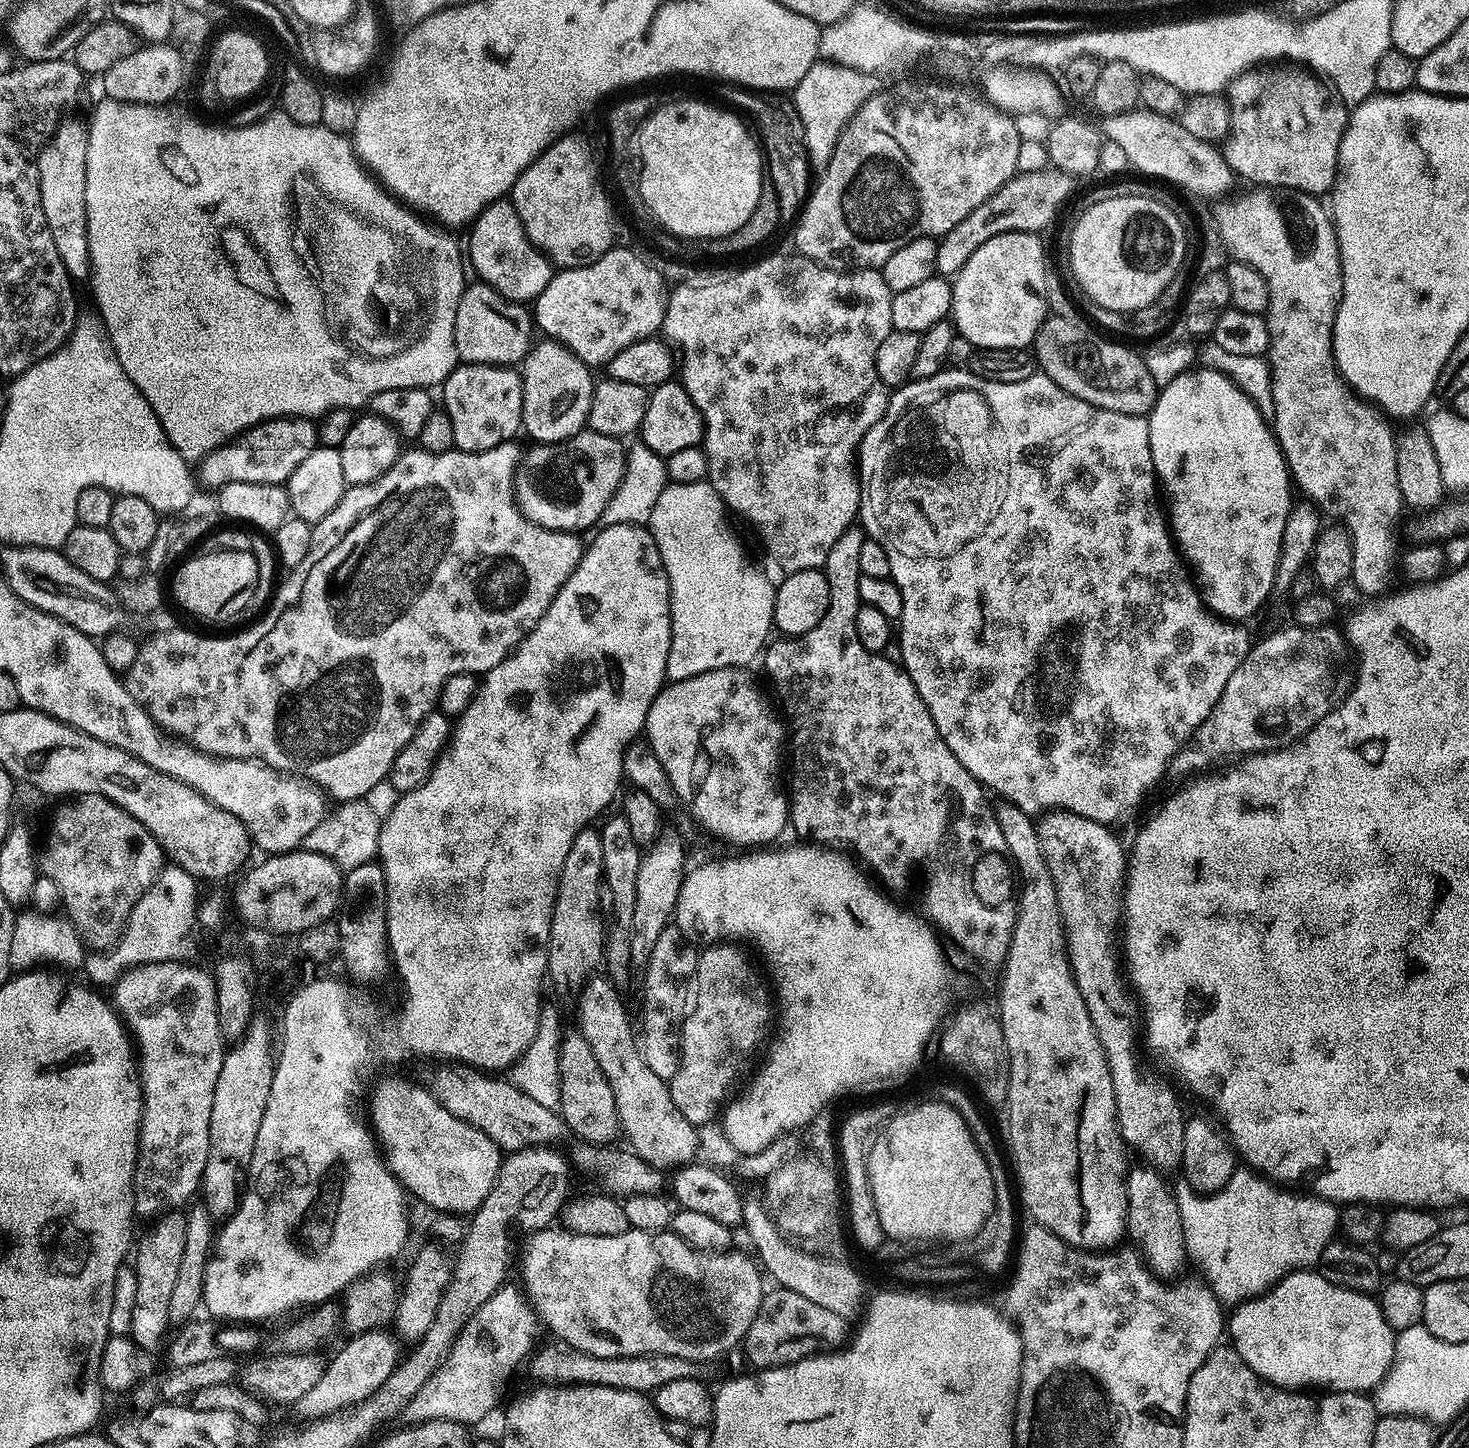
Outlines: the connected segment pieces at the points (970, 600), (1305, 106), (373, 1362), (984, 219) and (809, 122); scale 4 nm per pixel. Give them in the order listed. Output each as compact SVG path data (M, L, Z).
M893 330L890 334L886 334L882 346L878 346L876 369L878 370L878 378L884 387L895 390L899 384L906 382L908 384L902 385L897 392L893 391L889 395L887 408L883 412L882 418L876 422L878 426L888 426L888 430L886 430L886 434L888 434L888 462L884 464L884 460L876 460L876 464L880 464L880 468L872 468L872 472L868 472L868 476L864 476L862 479L872 480L872 484L876 484L876 492L880 492L880 504L896 504L896 508L884 508L884 512L888 512L888 520L880 520L880 508L868 508L868 516L876 516L876 520L868 520L868 527L864 531L871 539L878 541L882 550L886 550L892 567L891 579L895 580L902 594L898 641L905 659L903 669L910 674L922 702L926 702L926 710L930 710L930 718L934 718L934 726L938 726L938 734L942 734L942 738L946 742L946 746L950 746L954 758L958 758L958 762L962 762L962 766L966 766L966 770L970 770L972 777L979 784L983 784L989 793L995 794L997 792L1001 796L999 798L1001 801L1012 804L1013 807L1022 810L1031 818L1059 810L1073 812L1099 824L1116 826L1119 820L1126 819L1147 798L1148 791L1160 779L1165 779L1168 766L1177 752L1195 737L1200 723L1208 717L1210 710L1214 710L1218 698L1222 698L1222 690L1226 690L1226 682L1230 682L1230 674L1234 674L1234 670L1238 670L1238 666L1248 653L1250 639L1248 640L1248 632L1244 629L1247 627L1239 626L1234 622L1225 622L1220 617L1212 615L1205 608L1204 601L1200 599L1193 577L1174 543L1169 521L1162 511L1161 501L1160 504L1156 501L1158 481L1150 454L1150 430L1145 417L1118 414L1114 410L1102 410L1098 406L1090 406L1090 402L1082 402L1082 398L1074 398L1074 394L1062 390L1062 386L1058 386L1043 374L1022 378L1022 382L990 382L983 380L981 376L976 376L971 370L945 370L925 380L910 379L914 366L914 354L918 354L920 337L921 333L919 332Z
M1264 70L1244 72L1226 89L1226 99L1232 111L1232 129L1222 144L1224 161L1239 179L1241 176L1249 180L1252 186L1304 192L1313 198L1323 197L1323 192L1324 195L1331 193L1332 183L1336 180L1338 150L1348 125L1349 109L1315 75L1300 70L1296 70L1296 73L1260 71Z
M377 1326L357 1331L353 1340L346 1341L333 1354L332 1361L329 1359L325 1363L322 1378L318 1378L318 1382L302 1394L300 1401L294 1405L295 1411L300 1411L304 1418L319 1418L370 1398L370 1394L374 1394L374 1390L390 1378L402 1359L401 1341L391 1331L383 1332L382 1328Z
M1045 170L1042 172L1021 172L1007 180L997 192L978 210L970 210L954 230L939 237L938 258L936 259L936 270L945 278L955 278L966 266L970 254L982 246L982 242L990 242L998 234L1007 232L1034 232L1039 233L1056 216L1056 211L1064 204L1074 184L1073 177L1065 176L1063 172Z
M820 60L812 64L802 82L791 89L790 103L798 110L798 118L802 118L804 145L808 151L808 163L813 169L822 170L830 162L834 146L850 117L877 92L876 80L873 73Z

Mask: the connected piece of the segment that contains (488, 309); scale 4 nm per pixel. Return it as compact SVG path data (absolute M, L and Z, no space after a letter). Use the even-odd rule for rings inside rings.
M483 282L469 283L458 302L458 314L454 314L454 346L457 357L465 364L502 364L516 366L528 355L534 343L534 320L523 303L508 300L498 290Z

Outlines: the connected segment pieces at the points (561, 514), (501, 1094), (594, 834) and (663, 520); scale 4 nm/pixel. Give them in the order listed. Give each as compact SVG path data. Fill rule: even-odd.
M591 430L579 432L560 444L537 444L527 449L516 477L516 498L524 517L533 524L558 530L559 532L583 533L583 528L595 529L600 524L600 516L606 510L610 498L616 496L618 486L624 480L626 448L617 437L598 434Z
M446 1066L430 1084L430 1091L454 1118L462 1118L486 1138L490 1138L505 1153L517 1152L529 1146L546 1146L565 1135L566 1125L553 1109L539 1105L534 1098L522 1094L516 1085L504 1078L479 1074L462 1066Z
M581 827L576 837L570 840L570 854L566 854L566 862L562 862L550 922L547 975L560 988L567 984L579 985L595 969L592 967L601 963L606 943L606 928L600 925L603 879L602 838L595 827Z
M707 480L702 482L686 482L685 484L665 483L662 494L656 496L654 510L648 514L648 523L646 525L651 532L658 550L662 554L662 566L666 570L666 578L672 593L670 594L670 614L672 615L672 637L670 638L670 654L666 658L666 677L669 681L675 682L694 678L695 676L707 676L710 670L722 670L723 668L744 668L752 659L759 657L763 653L770 637L774 632L772 619L774 618L775 596L777 585L768 581L758 569L748 566L738 550L731 536L726 532L722 520L722 512L725 512L726 505L721 500L712 485Z

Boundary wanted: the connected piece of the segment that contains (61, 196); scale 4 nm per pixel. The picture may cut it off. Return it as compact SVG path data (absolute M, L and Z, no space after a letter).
M71 120L61 123L56 129L55 136L41 152L38 178L42 194L42 214L46 214L46 226L50 230L50 238L54 238L58 258L62 258L62 266L66 266L73 281L80 282L84 279L87 281L93 275L88 245L88 221L86 220L88 129L83 123L80 125Z

